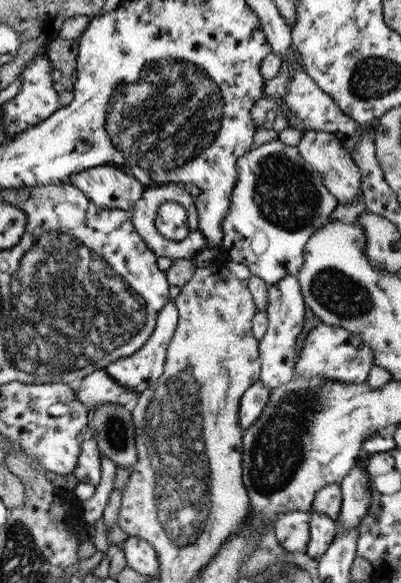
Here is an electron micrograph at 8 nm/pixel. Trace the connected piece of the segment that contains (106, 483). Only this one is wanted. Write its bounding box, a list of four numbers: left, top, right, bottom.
[79,456,117,526]

